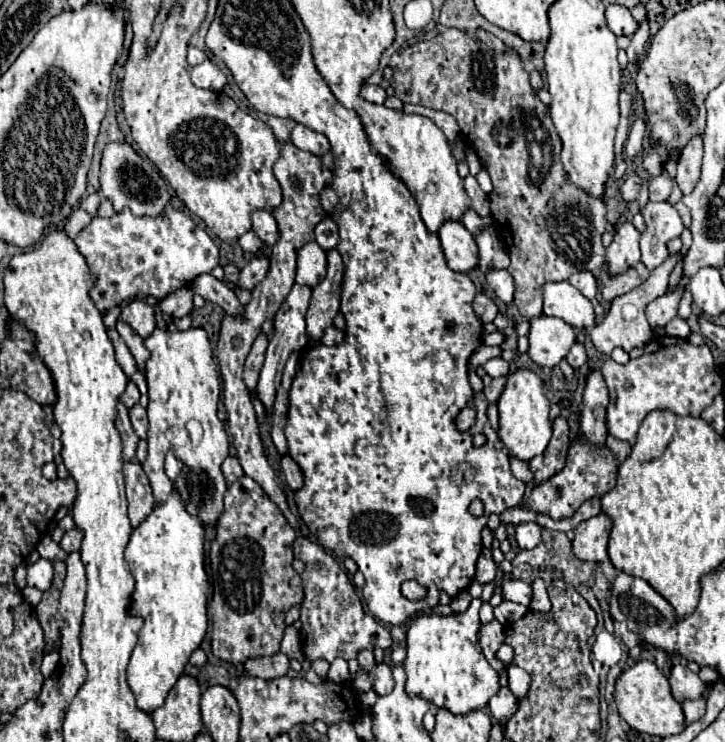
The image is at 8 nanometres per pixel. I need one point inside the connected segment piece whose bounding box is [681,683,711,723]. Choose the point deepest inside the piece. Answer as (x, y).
(693, 710)

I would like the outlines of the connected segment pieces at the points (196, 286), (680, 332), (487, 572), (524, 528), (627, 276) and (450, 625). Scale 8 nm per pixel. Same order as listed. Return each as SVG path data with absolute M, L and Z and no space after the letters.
M199 275L193 281L191 289L203 299L219 305L227 315L241 315L243 303L239 303L237 295L223 281L217 281L213 275Z
M673 317L673 319L665 325L665 331L667 331L669 337L679 337L679 339L687 339L687 337L691 335L687 321L681 319L681 317Z
M483 549L481 551L481 557L477 561L477 575L475 575L475 581L479 581L481 585L483 583L489 583L495 579L495 573L497 573L497 565L491 557L491 551L489 549Z
M521 523L515 527L515 533L521 549L533 549L541 543L541 527L537 523Z
M603 267L603 271L601 271L601 283L603 283L603 297L605 297L605 301L613 301L615 297L625 295L625 293L633 291L635 287L639 287L641 279L639 279L635 269L627 269L623 275L609 277L605 273L605 267Z
M473 599L465 613L449 617L421 615L411 623L407 631L407 659L403 663L407 673L407 695L423 697L427 703L445 707L453 715L469 715L469 711L481 711L487 707L489 699L501 689L501 685L499 673L487 663L477 641L481 603L481 599Z

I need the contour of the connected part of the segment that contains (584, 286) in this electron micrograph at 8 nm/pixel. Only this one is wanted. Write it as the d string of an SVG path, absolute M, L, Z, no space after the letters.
M579 271L579 273L571 275L569 283L573 287L577 287L587 299L595 299L595 295L597 295L597 279L595 279L595 275L591 271Z

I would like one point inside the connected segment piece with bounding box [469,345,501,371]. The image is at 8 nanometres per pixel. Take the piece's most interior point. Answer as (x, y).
(484, 353)

